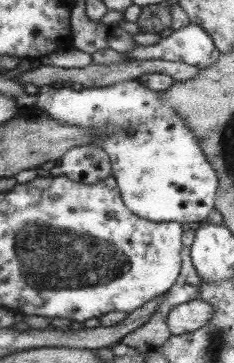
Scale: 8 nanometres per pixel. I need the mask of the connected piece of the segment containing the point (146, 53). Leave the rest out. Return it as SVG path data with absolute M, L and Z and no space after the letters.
M188 23L152 45L136 45L123 54L132 61L162 59L168 62L184 62L192 66L202 65L209 57L213 46L210 35L199 26Z

